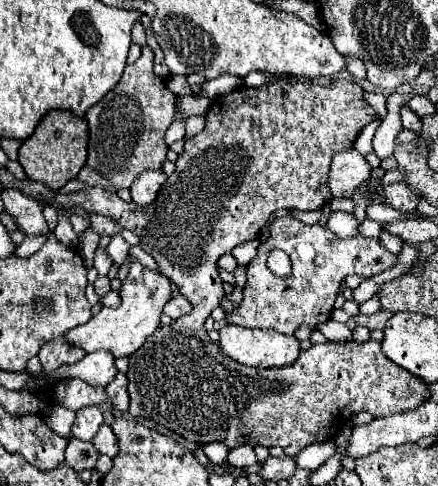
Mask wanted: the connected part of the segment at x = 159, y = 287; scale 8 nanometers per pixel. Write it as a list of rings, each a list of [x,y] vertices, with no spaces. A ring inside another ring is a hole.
[[[133,261],[129,265],[129,275],[121,287],[121,307],[117,309],[107,309],[103,307],[97,315],[89,319],[89,323],[75,327],[65,333],[65,339],[69,345],[83,349],[85,353],[93,353],[99,349],[111,351],[113,357],[129,357],[133,355],[143,341],[153,335],[153,331],[159,327],[159,317],[163,313],[165,303],[169,301],[171,295],[171,285],[169,279],[163,277],[161,273],[155,273],[147,267],[143,267],[139,261]]]

